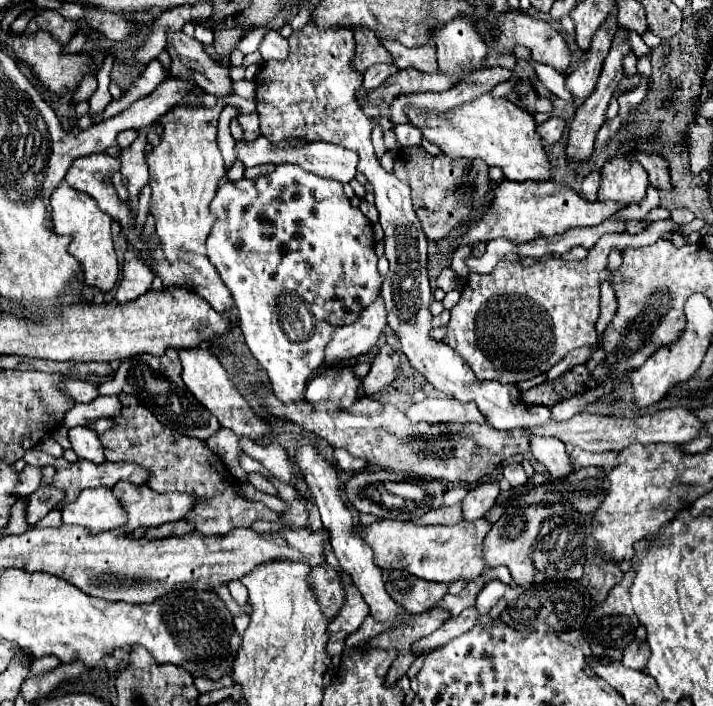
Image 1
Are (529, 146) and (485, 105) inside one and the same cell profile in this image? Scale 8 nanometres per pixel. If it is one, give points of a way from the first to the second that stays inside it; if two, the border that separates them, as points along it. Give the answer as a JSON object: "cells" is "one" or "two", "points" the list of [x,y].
{"cells":"one","points":[[507,127]]}

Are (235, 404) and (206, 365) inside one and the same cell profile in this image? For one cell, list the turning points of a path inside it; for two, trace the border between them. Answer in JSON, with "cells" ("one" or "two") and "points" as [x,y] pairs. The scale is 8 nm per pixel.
{"cells":"one","points":[[226,384]]}

